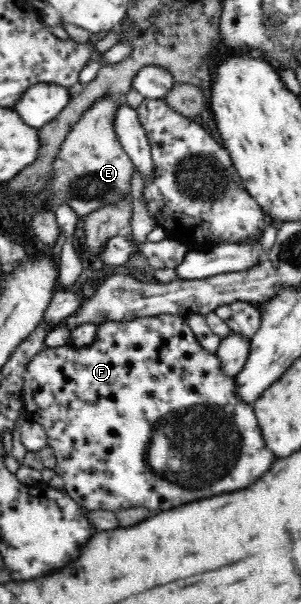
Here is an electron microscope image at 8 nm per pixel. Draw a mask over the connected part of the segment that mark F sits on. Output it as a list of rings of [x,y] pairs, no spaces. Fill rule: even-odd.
[[[161,314],[153,317],[135,317],[125,321],[105,319],[95,323],[96,339],[89,346],[61,346],[57,349],[46,347],[36,353],[27,363],[21,399],[28,421],[41,424],[47,434],[47,445],[51,446],[56,457],[54,469],[65,481],[64,490],[81,507],[91,510],[107,510],[110,512],[130,507],[143,507],[149,511],[165,511],[179,507],[189,501],[197,501],[211,495],[231,493],[237,487],[247,487],[255,477],[267,473],[277,457],[269,451],[264,443],[263,432],[258,424],[256,413],[250,403],[244,402],[237,394],[237,377],[227,375],[222,369],[218,354],[211,354],[201,346],[191,332],[190,325],[181,315]]]

